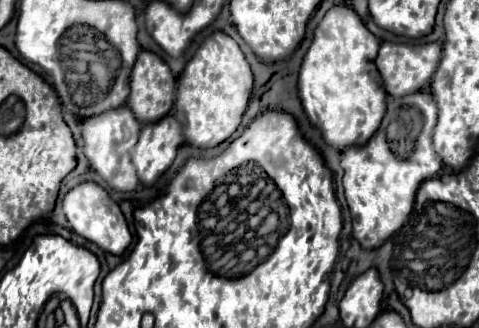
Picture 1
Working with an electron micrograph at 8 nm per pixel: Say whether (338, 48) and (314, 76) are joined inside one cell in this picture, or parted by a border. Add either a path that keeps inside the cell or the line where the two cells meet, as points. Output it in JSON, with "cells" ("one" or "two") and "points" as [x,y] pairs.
{"cells":"one","points":[[332,67]]}

